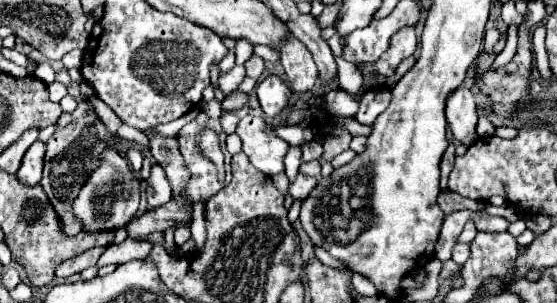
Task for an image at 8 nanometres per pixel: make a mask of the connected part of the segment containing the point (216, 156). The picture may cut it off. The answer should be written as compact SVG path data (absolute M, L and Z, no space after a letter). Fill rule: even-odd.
M212 131L212 133L200 133L198 139L196 139L196 145L202 151L202 155L206 155L216 165L218 175L222 177L224 175L224 155L220 151L218 133L216 131Z

